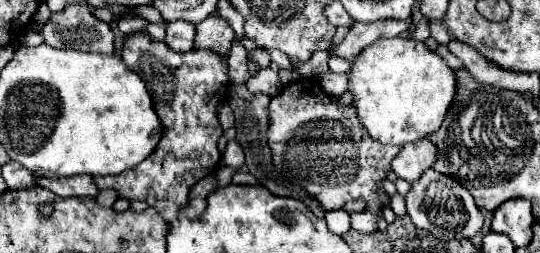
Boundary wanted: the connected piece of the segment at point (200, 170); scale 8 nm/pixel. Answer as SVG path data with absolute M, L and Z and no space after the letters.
M146 32L126 36L122 60L144 80L160 124L164 126L164 134L156 150L136 168L122 172L120 176L96 176L94 184L98 190L112 188L118 192L118 198L126 198L130 202L144 200L148 206L158 210L166 222L174 222L178 218L178 210L188 202L190 184L208 176L220 160L216 144L222 136L222 126L216 116L216 106L222 100L222 92L226 98L230 82L228 62L226 58L220 60L214 52L204 50L176 54L168 50L164 42L148 40Z

